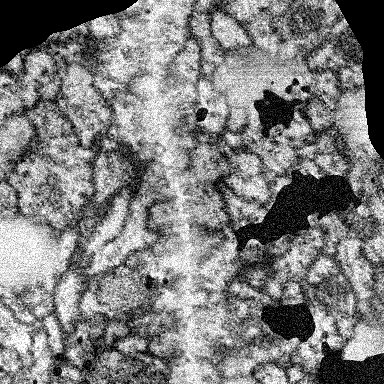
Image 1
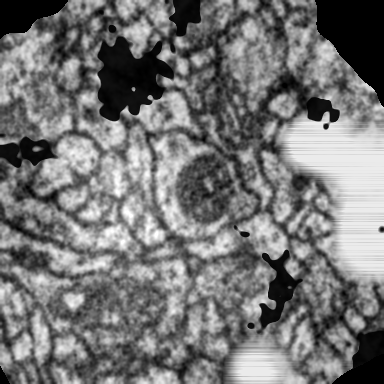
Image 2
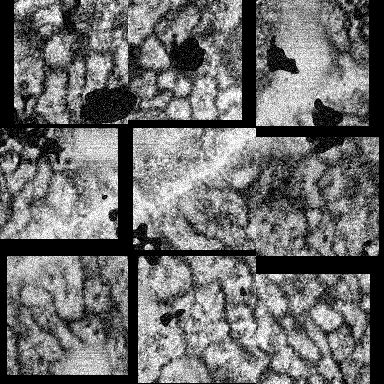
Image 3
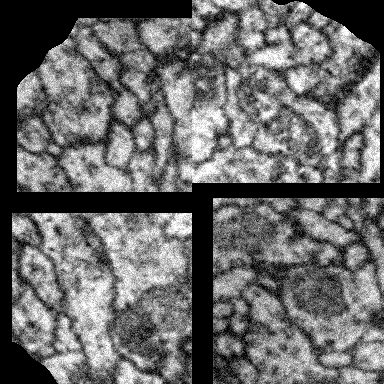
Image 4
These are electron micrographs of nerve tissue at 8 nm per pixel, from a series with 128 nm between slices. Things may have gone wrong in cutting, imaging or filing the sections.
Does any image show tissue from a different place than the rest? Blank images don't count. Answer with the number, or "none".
none

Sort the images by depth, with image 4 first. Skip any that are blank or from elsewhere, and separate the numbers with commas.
4, 3, 1, 2

